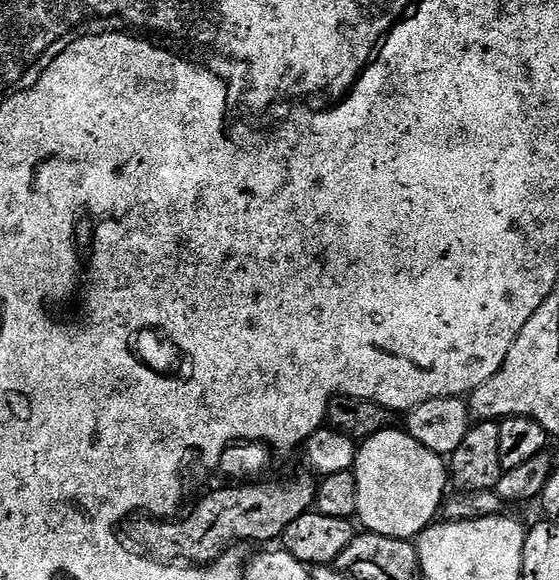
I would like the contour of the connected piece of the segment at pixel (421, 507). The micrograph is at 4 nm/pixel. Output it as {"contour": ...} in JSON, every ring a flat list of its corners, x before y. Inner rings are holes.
{"contour":[[405,429,376,432,358,446,354,461,356,515,363,531,389,538,417,539,439,517,447,497,448,466,443,455,424,448]]}

